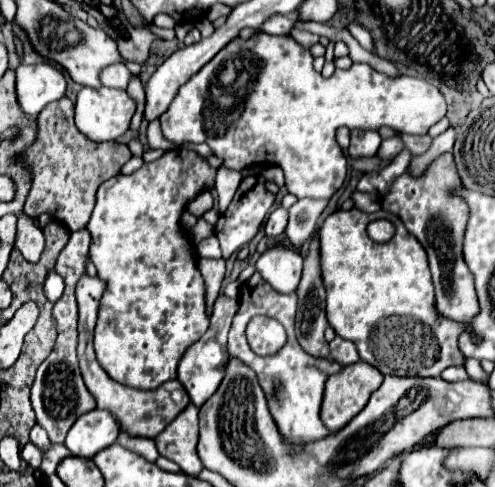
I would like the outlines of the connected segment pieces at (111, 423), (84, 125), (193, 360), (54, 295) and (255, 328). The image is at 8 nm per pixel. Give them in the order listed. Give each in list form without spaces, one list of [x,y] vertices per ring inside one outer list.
[[[92,410],[80,416],[66,436],[66,448],[80,458],[94,458],[118,438],[118,424],[106,410]]]
[[[82,88],[76,100],[76,126],[78,130],[94,142],[116,140],[130,128],[130,120],[136,112],[136,102],[128,96],[126,90],[118,88]]]
[[[220,294],[220,298],[214,304],[214,314],[210,318],[210,328],[206,330],[206,334],[192,344],[192,348],[188,348],[178,364],[178,380],[182,382],[182,386],[186,388],[186,392],[190,394],[190,400],[196,406],[202,406],[220,386],[224,374],[226,374],[226,364],[230,360],[227,350],[228,330],[230,330],[230,322],[234,318],[234,312],[238,310],[238,302]]]
[[[52,270],[45,279],[43,289],[47,299],[51,302],[56,302],[64,292],[64,279],[60,278],[60,275]]]
[[[267,316],[252,318],[246,329],[247,338],[252,338],[252,352],[258,356],[272,356],[286,344],[284,326]]]

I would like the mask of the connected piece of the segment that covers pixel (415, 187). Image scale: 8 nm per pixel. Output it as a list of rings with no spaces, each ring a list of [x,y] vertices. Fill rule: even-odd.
[[[442,154],[436,158],[420,178],[412,178],[404,172],[396,178],[388,196],[382,196],[382,208],[394,212],[404,222],[406,230],[418,238],[424,246],[430,262],[432,282],[436,288],[436,306],[438,312],[454,322],[468,322],[478,312],[478,300],[474,290],[472,272],[462,258],[462,240],[464,228],[468,222],[468,206],[458,196],[452,196],[452,188],[460,188],[460,178],[456,176],[456,166],[452,154]]]

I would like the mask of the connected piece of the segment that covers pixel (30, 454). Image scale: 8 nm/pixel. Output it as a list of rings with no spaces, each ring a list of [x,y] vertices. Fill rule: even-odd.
[[[28,442],[21,450],[21,458],[33,468],[38,469],[42,463],[43,452],[32,442]]]

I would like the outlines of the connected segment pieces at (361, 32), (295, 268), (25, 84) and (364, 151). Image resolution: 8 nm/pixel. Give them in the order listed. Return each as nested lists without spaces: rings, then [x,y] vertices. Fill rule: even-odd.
[[[350,24],[350,26],[348,26],[348,32],[358,40],[360,46],[364,46],[366,50],[374,53],[374,44],[370,32],[366,32],[360,24]]]
[[[276,242],[256,260],[256,270],[266,282],[272,284],[272,288],[290,294],[300,282],[302,256],[290,246]]]
[[[50,62],[16,68],[16,98],[20,110],[36,118],[40,110],[66,94],[64,74]]]
[[[350,130],[350,148],[352,158],[370,158],[376,156],[380,148],[380,134],[376,130]]]

